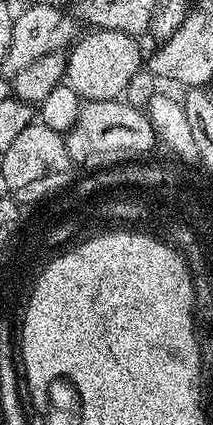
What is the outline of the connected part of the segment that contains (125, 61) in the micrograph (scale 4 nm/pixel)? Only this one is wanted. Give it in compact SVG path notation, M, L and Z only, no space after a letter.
M96 29L88 32L76 40L68 48L67 58L65 61L65 78L67 86L75 89L75 93L81 96L85 101L107 101L108 99L121 99L124 91L133 83L133 78L137 75L137 70L143 67L143 59L141 63L141 47L134 36L127 33L119 33L118 31L98 31Z

